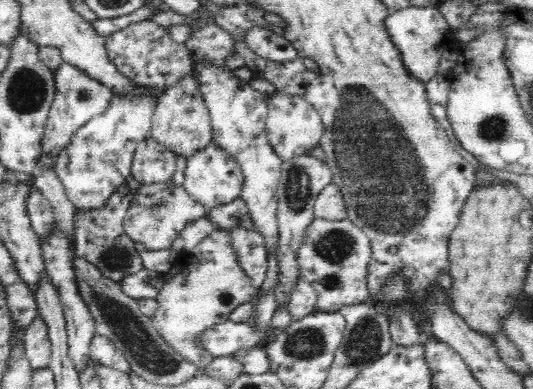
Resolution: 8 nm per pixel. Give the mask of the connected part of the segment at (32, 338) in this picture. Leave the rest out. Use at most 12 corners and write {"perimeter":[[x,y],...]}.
{"perimeter":[[36,316],[25,330],[24,348],[34,371],[49,366],[47,324]]}

